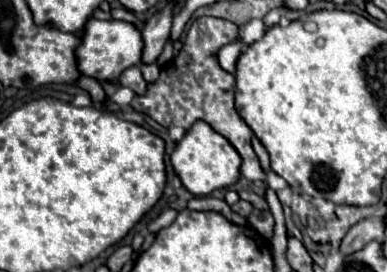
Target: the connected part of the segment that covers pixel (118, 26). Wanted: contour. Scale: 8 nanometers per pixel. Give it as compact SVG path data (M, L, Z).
M91 17L83 29L79 47L75 49L77 69L81 75L97 81L115 81L125 69L141 61L141 47L141 31L135 25L127 21L99 21Z

